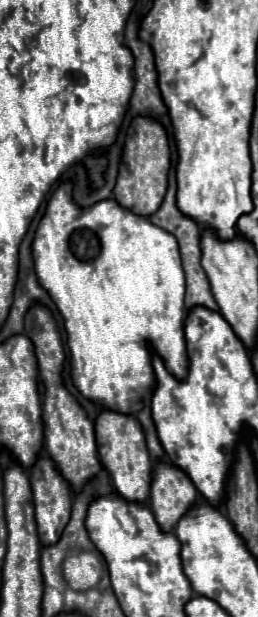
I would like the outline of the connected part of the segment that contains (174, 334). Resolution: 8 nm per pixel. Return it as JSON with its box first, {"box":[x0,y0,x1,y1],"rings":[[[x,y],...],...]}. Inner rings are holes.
{"box":[32,185,186,415],"rings":[[[60,185],[50,197],[46,213],[34,233],[32,259],[38,283],[48,291],[50,299],[64,317],[68,349],[72,353],[70,377],[84,399],[94,401],[100,409],[136,415],[144,409],[144,401],[156,389],[152,369],[154,353],[166,361],[166,369],[178,381],[186,379],[186,279],[174,235],[152,225],[146,217],[138,217],[122,209],[114,199],[100,201],[90,209],[78,209],[72,201],[72,187]]]}

